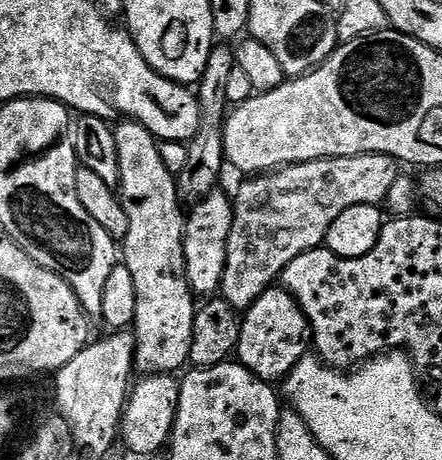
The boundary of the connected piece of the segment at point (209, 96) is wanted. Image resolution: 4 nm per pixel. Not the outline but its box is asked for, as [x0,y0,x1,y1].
[177,47,236,202]

